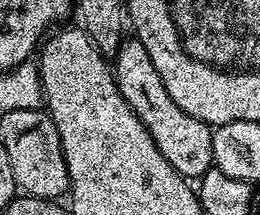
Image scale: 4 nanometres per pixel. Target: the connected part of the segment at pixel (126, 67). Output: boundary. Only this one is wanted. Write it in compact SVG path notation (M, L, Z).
M136 38L122 39L115 59L112 61L113 77L119 86L119 94L131 106L131 110L147 126L147 134L155 142L159 154L171 162L171 166L180 176L200 178L208 168L214 167L212 158L212 136L214 129L199 118L191 118L187 110L179 110L159 78L159 70L151 63L147 55L147 46Z

